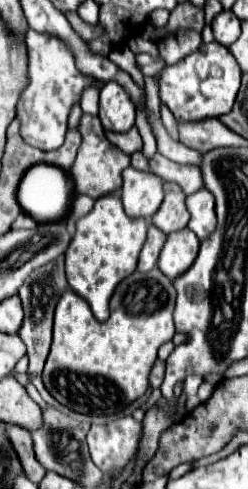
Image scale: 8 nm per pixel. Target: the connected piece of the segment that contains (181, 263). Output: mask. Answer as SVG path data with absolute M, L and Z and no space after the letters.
M181 229L181 231L169 233L165 247L159 255L157 267L165 277L173 281L193 265L197 253L199 253L199 239L197 235L193 235L193 231Z

